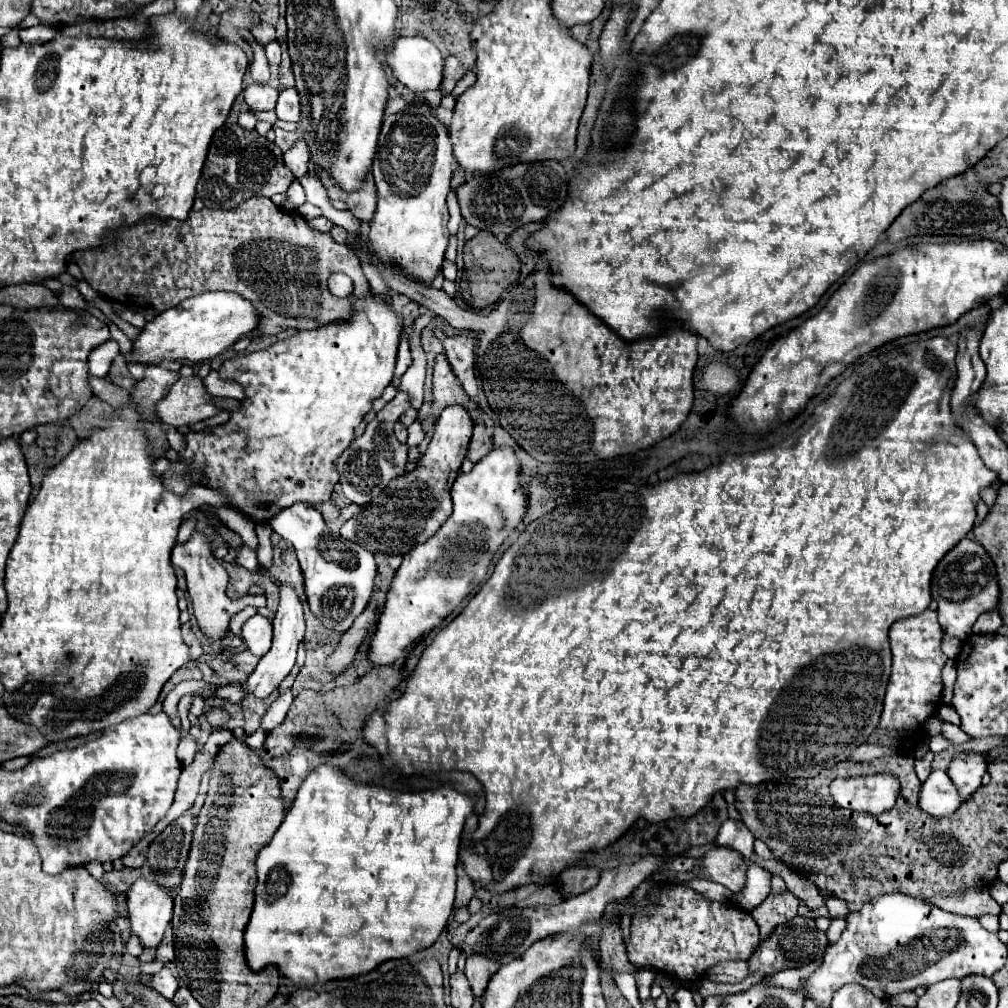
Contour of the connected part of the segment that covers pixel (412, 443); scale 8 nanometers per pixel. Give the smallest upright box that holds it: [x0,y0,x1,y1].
[408,419,424,447]

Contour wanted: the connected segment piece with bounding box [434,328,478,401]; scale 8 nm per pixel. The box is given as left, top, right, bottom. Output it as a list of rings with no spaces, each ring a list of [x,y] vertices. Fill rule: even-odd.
[[[438,328],[434,330],[434,334],[442,341],[446,359],[448,359],[454,375],[458,377],[460,385],[470,395],[470,399],[476,401],[478,393],[478,380],[474,368],[474,345],[476,345],[476,341],[466,337],[466,335],[444,337],[444,333],[440,333]]]

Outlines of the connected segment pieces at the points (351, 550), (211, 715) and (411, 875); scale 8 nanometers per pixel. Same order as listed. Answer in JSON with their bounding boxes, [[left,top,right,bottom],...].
[[270,503,376,633],[206,707,230,725],[244,765,474,987]]

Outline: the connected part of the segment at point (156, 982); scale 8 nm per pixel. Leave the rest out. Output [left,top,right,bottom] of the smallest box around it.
[152,967,178,999]

